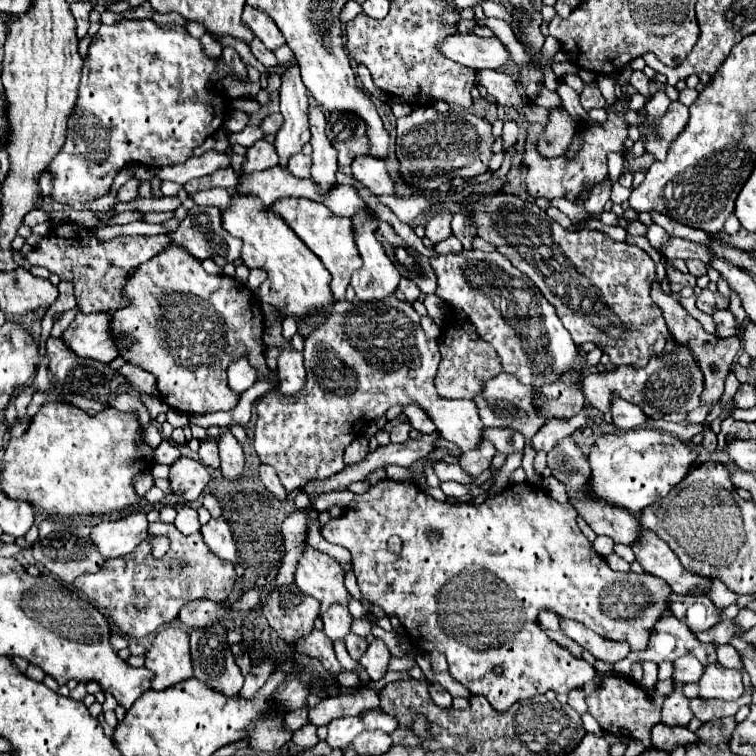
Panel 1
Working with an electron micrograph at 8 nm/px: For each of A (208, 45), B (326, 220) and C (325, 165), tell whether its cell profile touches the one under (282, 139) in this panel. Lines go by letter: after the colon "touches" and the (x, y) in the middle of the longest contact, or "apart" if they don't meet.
A: apart
B: apart
C: touches (308, 121)

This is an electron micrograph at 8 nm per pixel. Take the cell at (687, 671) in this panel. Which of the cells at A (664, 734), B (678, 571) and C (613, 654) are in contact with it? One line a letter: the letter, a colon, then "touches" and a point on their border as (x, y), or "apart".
A: apart
B: apart
C: apart

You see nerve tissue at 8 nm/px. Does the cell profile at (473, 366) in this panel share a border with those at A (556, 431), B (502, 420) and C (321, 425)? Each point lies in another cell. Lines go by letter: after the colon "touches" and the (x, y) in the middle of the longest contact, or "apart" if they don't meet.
A: apart
B: touches (484, 383)
C: touches (435, 376)

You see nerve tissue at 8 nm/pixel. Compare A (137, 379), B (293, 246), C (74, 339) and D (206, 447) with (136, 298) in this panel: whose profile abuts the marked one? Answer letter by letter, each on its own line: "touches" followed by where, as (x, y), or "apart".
A: touches (148, 372)
B: touches (258, 297)
C: touches (111, 329)
D: apart

